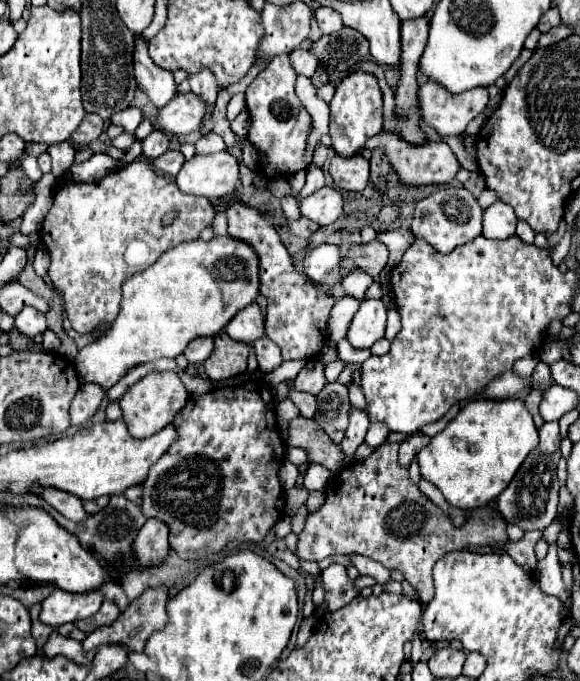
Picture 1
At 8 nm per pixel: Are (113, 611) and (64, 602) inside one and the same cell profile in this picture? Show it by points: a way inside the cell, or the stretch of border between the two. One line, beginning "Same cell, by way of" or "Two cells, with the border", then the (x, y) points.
Two cells, with the border (75, 622), (87, 619), (88, 617), (92, 617), (92, 615), (95, 615), (98, 612), (98, 609), (100, 609), (100, 607), (102, 606), (103, 600)

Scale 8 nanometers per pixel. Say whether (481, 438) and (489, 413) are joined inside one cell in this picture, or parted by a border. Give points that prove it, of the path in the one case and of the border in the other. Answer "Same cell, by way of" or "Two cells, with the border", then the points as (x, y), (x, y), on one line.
Same cell, by way of (487, 441)

